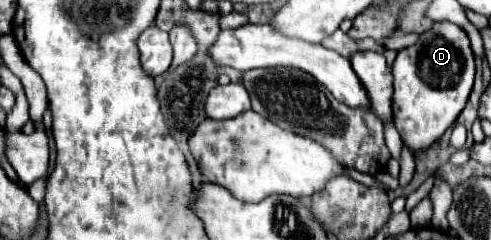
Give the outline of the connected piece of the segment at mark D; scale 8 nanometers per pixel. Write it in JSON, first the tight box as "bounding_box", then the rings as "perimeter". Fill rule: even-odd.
{"bounding_box":[393,21,475,151],"perimeter":[[[451,21],[433,23],[429,31],[419,35],[417,43],[397,51],[393,63],[393,121],[411,151],[427,149],[455,123],[471,93],[473,77],[475,57],[471,41],[465,29]]]}

